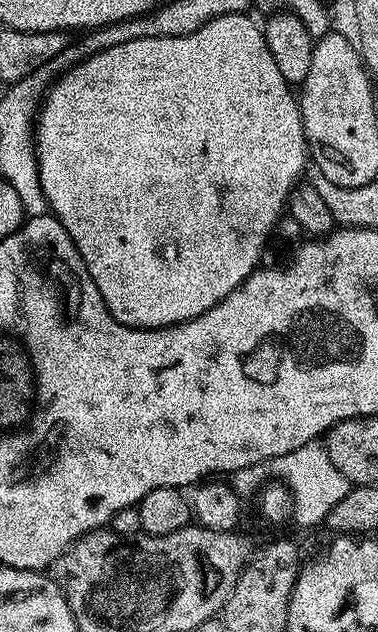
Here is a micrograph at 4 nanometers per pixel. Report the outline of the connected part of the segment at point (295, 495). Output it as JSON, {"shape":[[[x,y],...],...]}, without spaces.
{"shape":[[[319,440],[298,447],[298,451],[290,451],[281,457],[263,461],[261,465],[242,467],[231,473],[230,484],[232,490],[241,499],[248,499],[248,496],[252,492],[253,496],[269,478],[283,483],[288,492],[292,494],[294,521],[297,521],[304,529],[312,529],[315,525],[323,526],[326,515],[330,515],[330,511],[334,511],[334,507],[338,507],[338,503],[345,498],[350,488],[346,475],[342,475],[342,471],[338,471],[338,467],[334,467],[334,462],[330,460],[328,454],[328,448]]]}

